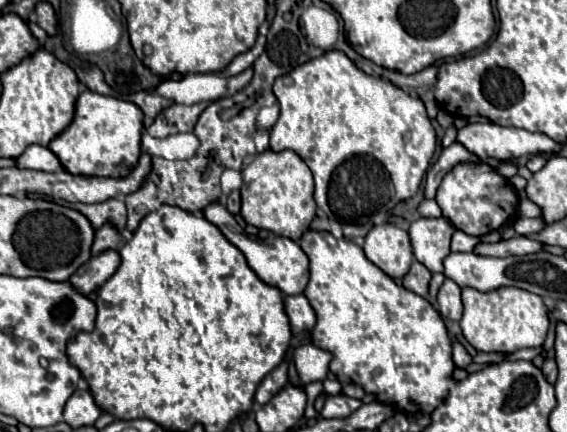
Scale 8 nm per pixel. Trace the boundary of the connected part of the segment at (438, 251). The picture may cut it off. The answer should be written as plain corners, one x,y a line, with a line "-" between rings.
419,217
409,225
413,253
417,261
423,263
431,273
443,271
443,259
449,255
453,231
453,223
447,217

